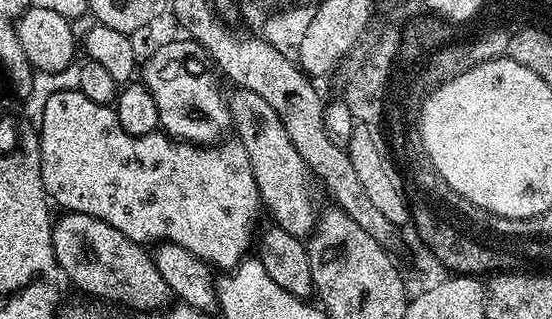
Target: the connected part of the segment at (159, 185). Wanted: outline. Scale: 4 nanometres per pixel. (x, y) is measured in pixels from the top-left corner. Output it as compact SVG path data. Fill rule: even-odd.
M74 89L62 90L48 100L40 140L44 187L55 206L104 219L104 223L112 223L116 231L124 231L128 239L139 243L171 241L218 271L234 269L249 249L251 252L259 228L258 212L261 214L264 206L252 175L252 163L248 163L248 151L237 139L207 147L168 137L161 131L133 137L120 127L120 119L110 105L92 103Z

